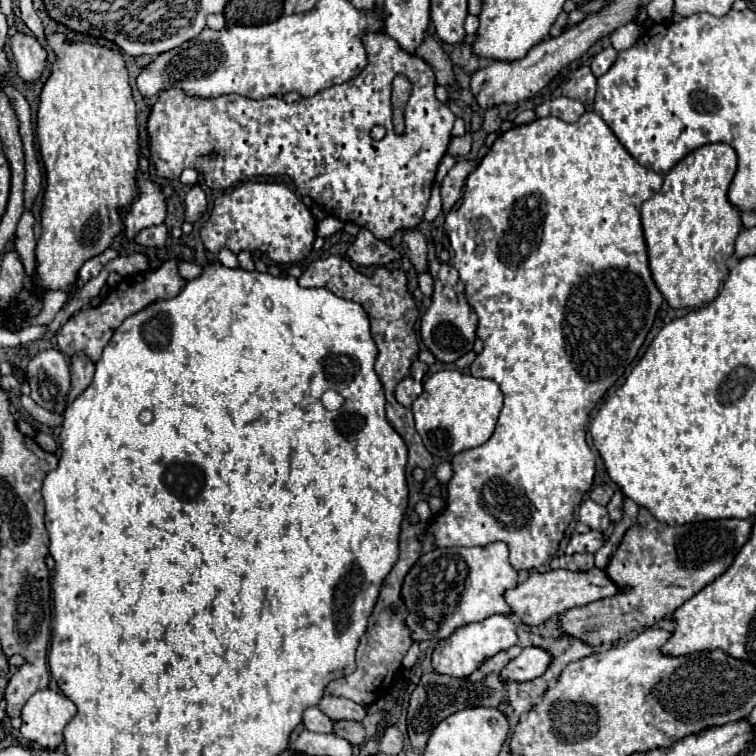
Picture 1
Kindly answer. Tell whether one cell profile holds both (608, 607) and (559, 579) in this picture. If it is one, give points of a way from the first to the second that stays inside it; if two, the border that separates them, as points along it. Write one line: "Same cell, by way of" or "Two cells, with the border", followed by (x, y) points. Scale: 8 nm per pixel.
Two cells, with the border (560, 615), (567, 613), (573, 608), (586, 606), (603, 598), (620, 594), (623, 591), (618, 584), (615, 584), (609, 578), (605, 569)

